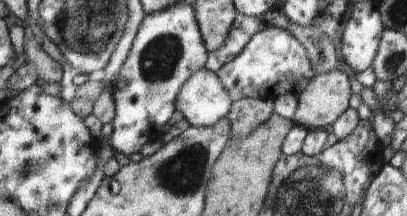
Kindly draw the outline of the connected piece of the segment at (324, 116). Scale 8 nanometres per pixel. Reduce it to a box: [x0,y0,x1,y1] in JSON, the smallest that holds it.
[294,69,350,130]

